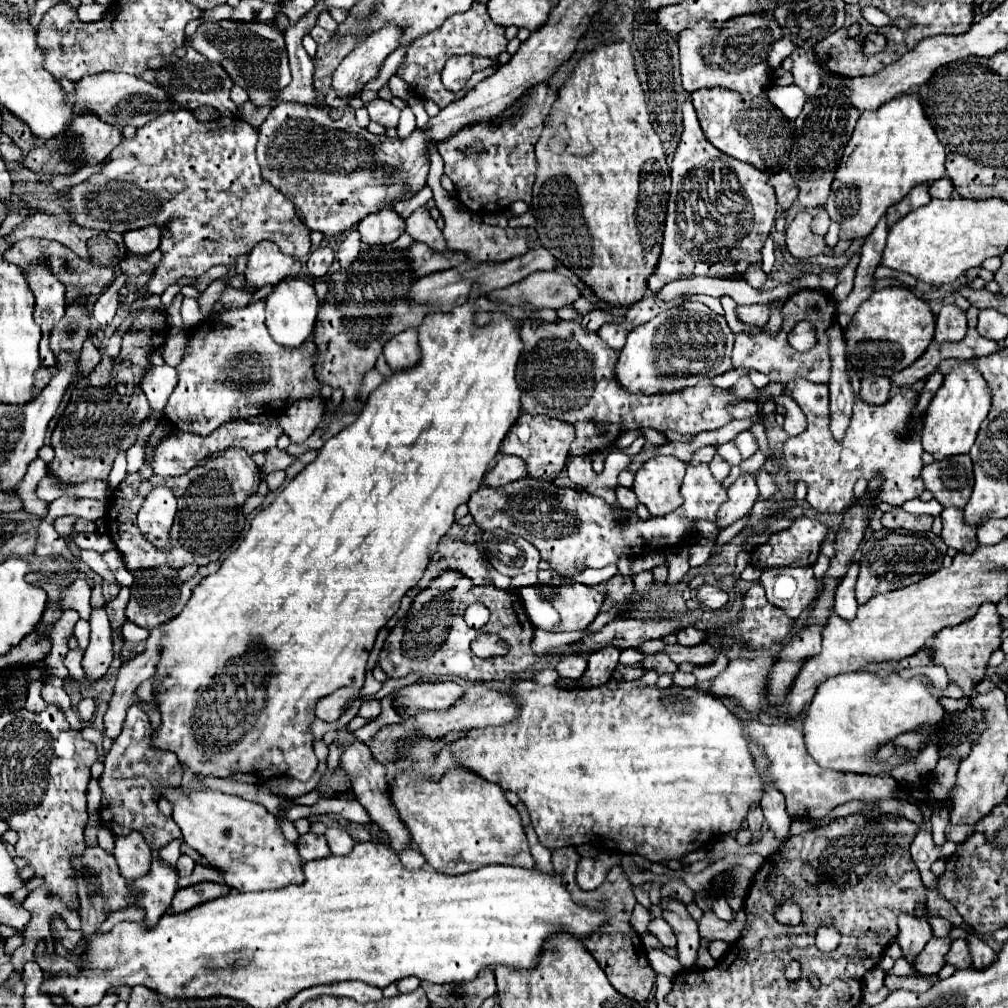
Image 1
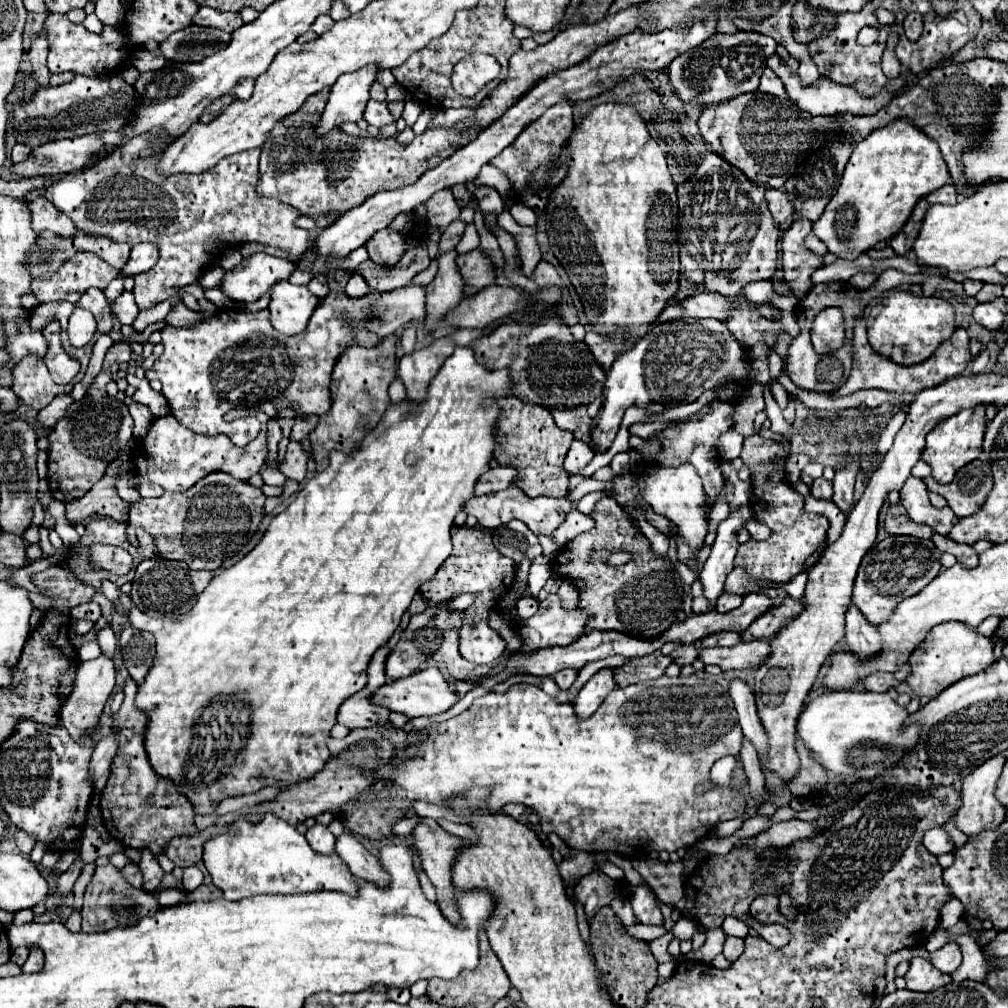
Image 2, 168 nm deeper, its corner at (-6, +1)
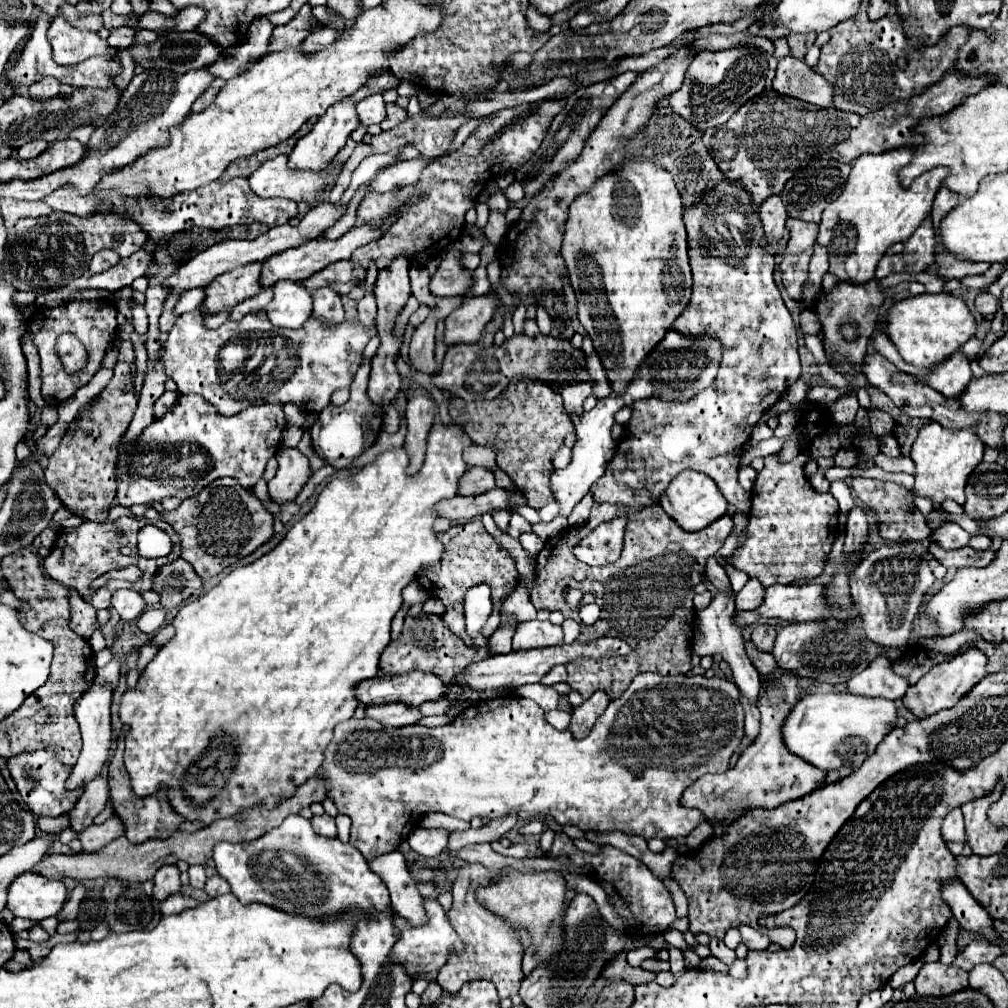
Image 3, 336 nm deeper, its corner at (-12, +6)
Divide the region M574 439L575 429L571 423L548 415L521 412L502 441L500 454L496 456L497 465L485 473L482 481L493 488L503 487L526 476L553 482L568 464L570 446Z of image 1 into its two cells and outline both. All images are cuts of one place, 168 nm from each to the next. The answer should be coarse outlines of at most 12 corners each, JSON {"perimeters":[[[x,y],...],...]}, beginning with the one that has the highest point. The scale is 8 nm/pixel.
{"perimeters":[[[521,412],[500,454],[527,476],[553,482],[568,464],[575,429]],[[498,454],[483,476],[488,487],[503,487],[527,476],[525,461]]]}

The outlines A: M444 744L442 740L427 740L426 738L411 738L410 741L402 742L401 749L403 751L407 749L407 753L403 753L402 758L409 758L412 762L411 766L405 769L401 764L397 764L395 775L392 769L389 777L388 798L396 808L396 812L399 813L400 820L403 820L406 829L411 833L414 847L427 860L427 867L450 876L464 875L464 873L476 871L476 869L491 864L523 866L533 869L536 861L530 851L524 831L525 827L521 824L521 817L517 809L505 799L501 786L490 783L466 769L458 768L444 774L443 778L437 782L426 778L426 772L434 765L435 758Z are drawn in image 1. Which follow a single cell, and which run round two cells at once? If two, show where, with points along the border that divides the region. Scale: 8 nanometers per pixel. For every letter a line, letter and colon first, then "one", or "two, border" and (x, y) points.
A: one

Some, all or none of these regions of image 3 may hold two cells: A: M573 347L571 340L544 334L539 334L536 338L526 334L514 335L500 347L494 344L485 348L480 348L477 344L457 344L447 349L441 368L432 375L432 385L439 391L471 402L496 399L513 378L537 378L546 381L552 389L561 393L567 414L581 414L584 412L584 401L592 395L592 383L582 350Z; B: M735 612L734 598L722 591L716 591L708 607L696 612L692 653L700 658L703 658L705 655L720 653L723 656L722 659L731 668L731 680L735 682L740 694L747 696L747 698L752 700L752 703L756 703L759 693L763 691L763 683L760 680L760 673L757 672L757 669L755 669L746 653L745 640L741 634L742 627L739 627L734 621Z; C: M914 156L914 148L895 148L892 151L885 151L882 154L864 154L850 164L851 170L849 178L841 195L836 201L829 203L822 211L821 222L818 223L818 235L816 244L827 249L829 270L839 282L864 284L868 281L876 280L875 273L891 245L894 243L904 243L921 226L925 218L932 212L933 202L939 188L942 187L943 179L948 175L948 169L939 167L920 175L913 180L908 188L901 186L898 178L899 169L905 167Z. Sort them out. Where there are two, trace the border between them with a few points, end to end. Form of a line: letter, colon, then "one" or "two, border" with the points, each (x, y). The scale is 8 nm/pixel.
A: one
B: one
C: one

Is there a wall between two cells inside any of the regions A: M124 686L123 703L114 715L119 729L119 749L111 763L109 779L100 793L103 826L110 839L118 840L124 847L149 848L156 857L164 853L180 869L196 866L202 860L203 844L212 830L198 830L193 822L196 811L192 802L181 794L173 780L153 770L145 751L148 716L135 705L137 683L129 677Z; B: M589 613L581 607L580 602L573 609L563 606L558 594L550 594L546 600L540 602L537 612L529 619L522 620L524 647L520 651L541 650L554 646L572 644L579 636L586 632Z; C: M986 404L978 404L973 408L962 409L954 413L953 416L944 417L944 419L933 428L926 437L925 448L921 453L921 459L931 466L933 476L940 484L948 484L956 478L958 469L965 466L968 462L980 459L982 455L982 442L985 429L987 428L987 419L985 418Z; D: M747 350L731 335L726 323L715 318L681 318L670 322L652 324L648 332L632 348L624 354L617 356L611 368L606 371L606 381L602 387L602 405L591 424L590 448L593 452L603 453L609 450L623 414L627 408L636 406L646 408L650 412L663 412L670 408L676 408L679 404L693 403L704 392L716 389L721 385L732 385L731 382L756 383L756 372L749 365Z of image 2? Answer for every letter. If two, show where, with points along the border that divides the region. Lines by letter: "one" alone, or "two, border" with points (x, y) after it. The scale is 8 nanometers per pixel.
A: two, border (200, 831), (192, 835), (180, 835), (173, 838), (164, 848), (164, 852)
B: one
C: one
D: one

